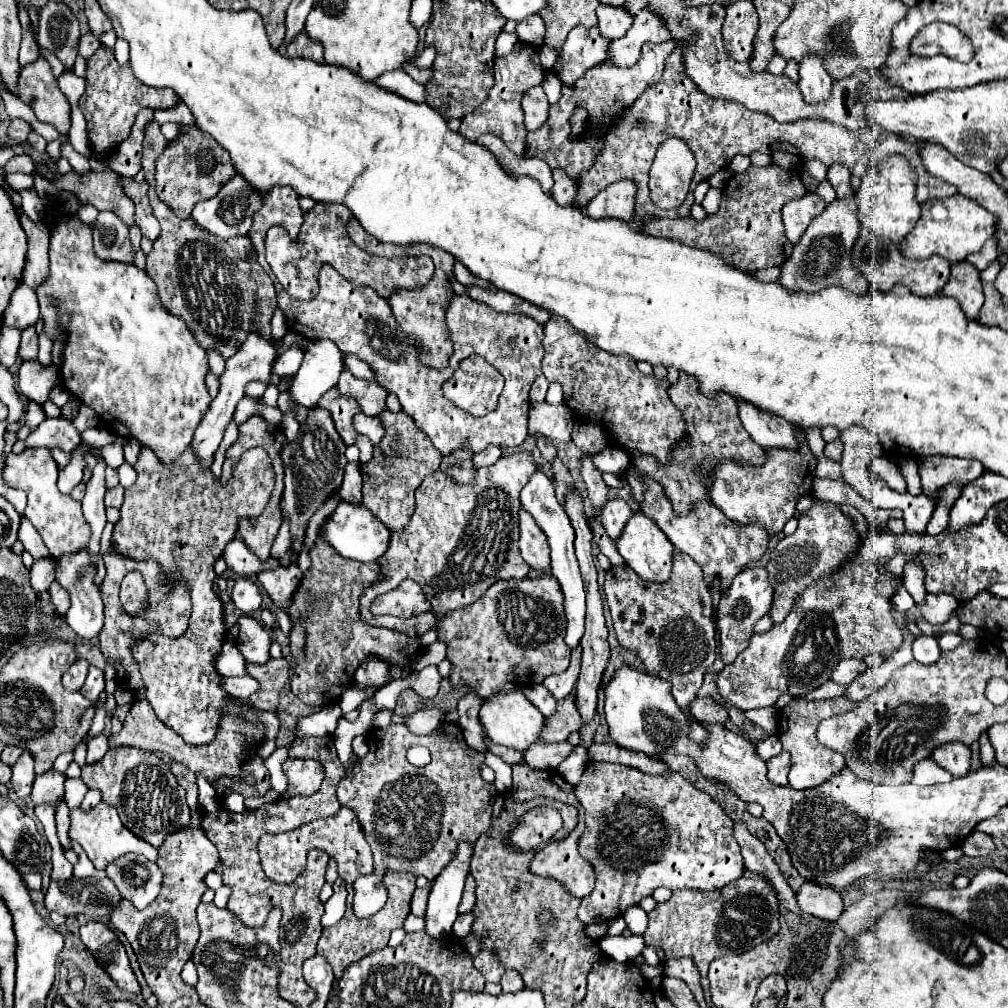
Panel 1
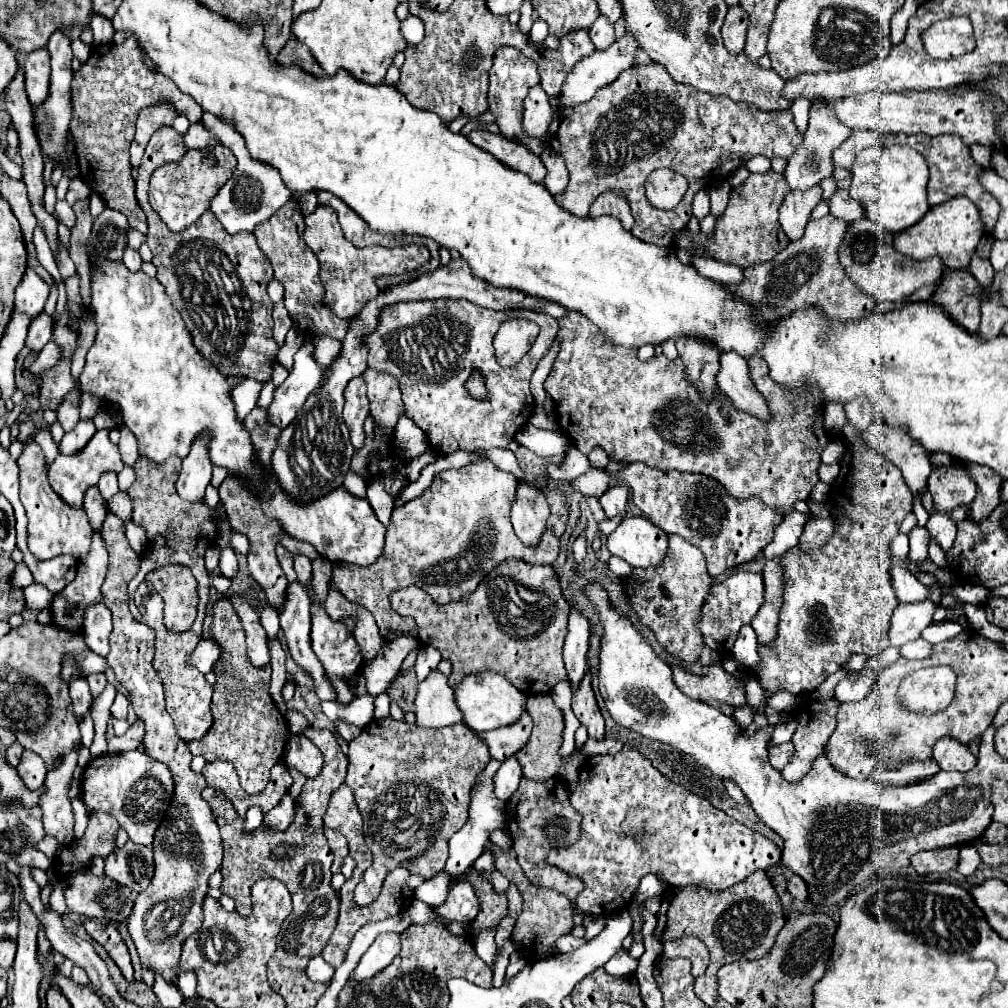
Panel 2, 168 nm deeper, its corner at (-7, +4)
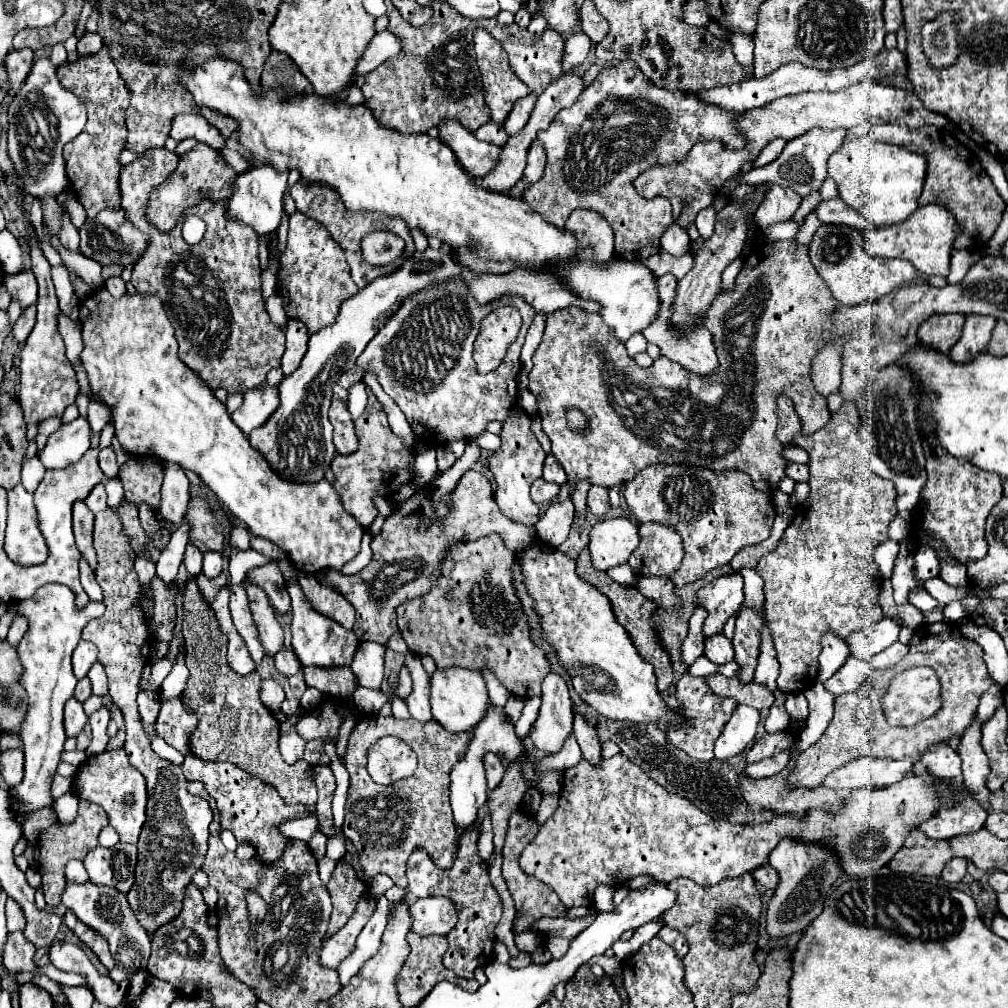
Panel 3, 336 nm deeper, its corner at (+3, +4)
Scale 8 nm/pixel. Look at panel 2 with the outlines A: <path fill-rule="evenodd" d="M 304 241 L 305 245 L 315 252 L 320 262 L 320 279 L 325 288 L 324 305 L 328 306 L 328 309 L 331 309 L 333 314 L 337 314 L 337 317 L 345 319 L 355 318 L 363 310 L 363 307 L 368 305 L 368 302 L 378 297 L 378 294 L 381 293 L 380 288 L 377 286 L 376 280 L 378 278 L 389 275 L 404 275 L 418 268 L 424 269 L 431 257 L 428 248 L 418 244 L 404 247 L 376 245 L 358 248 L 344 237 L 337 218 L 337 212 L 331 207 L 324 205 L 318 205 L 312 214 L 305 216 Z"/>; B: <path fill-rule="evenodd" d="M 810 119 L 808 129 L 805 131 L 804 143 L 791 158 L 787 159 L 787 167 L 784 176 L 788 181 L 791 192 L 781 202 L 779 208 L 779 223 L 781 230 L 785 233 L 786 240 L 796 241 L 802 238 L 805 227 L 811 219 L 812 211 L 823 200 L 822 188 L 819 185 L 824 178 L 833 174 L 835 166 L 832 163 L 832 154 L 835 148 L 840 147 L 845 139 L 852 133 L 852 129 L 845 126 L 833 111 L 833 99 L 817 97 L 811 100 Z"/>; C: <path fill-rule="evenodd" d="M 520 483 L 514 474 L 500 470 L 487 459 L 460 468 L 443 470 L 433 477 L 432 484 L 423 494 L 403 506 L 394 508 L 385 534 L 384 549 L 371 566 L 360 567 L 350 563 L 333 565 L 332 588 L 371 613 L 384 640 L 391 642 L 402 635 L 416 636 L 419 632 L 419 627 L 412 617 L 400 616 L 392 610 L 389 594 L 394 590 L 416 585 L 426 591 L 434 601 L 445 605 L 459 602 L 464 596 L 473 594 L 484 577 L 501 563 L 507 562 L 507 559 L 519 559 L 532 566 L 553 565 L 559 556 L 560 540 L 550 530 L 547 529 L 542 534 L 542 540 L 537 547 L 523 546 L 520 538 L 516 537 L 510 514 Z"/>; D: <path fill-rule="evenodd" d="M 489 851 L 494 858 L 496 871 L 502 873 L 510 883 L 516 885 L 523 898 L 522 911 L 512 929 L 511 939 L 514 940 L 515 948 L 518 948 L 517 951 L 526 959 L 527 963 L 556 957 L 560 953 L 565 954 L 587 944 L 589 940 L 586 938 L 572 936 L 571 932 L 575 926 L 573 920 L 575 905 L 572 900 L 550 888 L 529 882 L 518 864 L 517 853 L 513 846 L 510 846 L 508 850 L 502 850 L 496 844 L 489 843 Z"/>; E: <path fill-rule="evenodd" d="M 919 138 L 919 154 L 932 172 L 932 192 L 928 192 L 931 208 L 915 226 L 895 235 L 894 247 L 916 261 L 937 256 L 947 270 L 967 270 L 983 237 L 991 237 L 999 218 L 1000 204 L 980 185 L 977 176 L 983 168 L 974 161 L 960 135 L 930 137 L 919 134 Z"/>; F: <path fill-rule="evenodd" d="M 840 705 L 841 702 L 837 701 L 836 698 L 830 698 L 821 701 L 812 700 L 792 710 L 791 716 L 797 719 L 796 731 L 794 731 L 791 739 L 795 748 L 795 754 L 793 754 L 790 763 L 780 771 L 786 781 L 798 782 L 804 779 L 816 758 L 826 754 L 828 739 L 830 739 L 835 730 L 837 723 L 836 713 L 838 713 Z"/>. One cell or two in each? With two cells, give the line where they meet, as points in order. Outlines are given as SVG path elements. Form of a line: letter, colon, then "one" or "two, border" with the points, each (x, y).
A: one
B: two, border (818, 185), (813, 185), (806, 189), (796, 188), (791, 190)
C: one
D: two, border (570, 933), (560, 937), (554, 943), (561, 952)
E: two, border (931, 206), (956, 195), (966, 196), (979, 209), (984, 235)
F: one

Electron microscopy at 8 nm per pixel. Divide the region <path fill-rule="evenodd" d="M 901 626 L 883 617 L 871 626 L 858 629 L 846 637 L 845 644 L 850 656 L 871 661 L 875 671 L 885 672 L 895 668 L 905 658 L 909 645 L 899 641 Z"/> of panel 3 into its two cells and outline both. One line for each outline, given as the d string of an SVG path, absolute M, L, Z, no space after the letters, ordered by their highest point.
M883 617L871 626L850 633L845 639L845 644L853 658L871 661L875 654L899 641L899 633L901 633L900 624Z
M901 641L894 642L888 648L878 652L871 659L871 666L875 671L885 672L887 669L895 668L899 662L905 658L909 649L909 645Z

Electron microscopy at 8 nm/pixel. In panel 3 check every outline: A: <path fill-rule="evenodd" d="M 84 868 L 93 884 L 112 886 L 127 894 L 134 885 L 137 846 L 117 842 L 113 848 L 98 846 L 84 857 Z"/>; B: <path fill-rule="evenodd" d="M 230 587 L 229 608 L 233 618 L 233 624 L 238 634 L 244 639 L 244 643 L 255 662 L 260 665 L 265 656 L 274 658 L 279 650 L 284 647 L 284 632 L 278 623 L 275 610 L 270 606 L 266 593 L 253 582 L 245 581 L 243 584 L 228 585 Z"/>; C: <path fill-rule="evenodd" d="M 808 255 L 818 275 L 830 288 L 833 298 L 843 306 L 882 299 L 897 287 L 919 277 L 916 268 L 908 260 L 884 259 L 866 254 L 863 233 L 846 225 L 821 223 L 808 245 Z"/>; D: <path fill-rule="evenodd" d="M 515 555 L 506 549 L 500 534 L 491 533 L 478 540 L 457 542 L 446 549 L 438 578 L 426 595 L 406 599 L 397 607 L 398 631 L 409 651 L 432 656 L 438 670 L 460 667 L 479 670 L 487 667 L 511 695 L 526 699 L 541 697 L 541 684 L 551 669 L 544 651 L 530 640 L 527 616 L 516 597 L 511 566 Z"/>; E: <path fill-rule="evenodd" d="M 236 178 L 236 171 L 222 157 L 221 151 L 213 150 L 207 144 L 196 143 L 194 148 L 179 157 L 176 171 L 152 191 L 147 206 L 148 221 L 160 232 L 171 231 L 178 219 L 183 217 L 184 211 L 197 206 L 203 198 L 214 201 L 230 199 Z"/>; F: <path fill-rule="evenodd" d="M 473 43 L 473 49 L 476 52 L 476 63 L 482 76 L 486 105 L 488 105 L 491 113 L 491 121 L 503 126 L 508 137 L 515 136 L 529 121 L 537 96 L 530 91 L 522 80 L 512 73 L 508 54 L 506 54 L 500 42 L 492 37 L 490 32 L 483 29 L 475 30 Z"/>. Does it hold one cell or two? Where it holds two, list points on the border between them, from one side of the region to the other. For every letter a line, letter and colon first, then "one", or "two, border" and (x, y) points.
A: one
B: two, border (243, 584), (252, 624), (257, 632), (260, 647), (266, 655)
C: one
D: one
E: one
F: two, border (530, 93), (519, 98), (513, 104), (503, 125)

